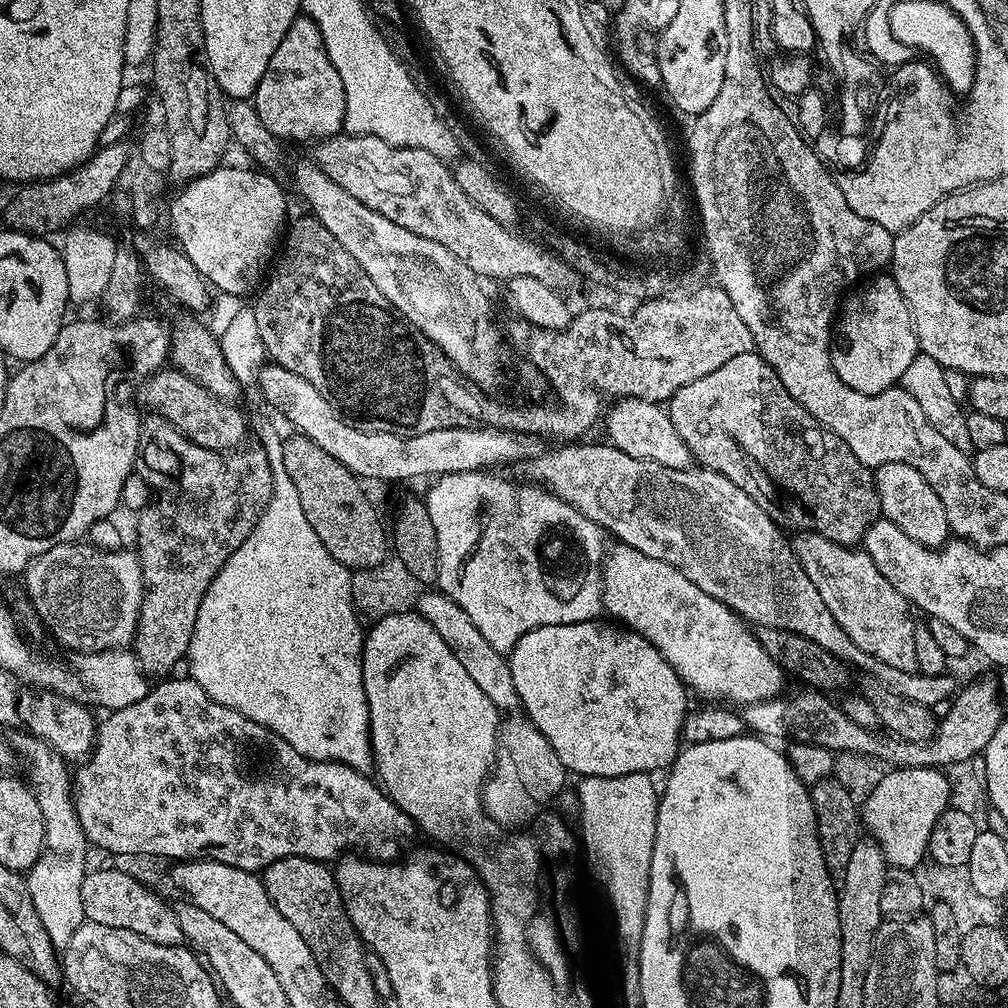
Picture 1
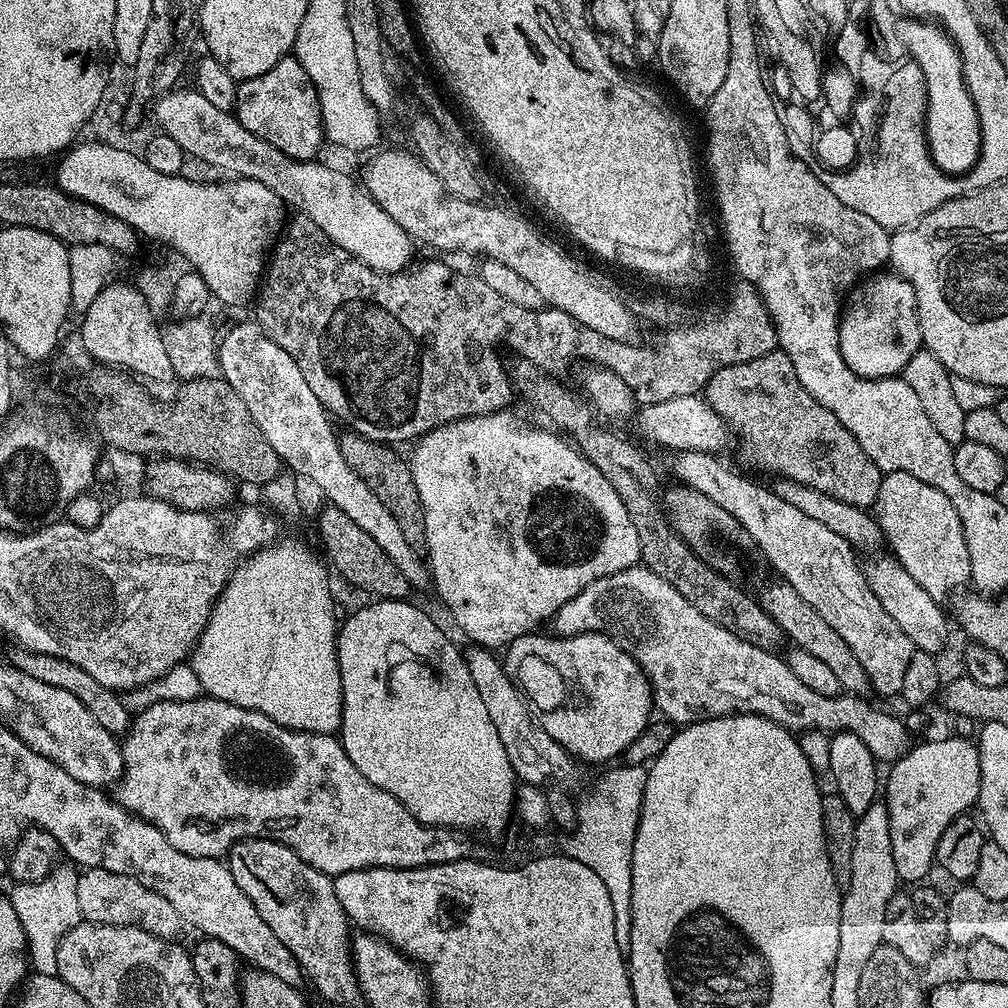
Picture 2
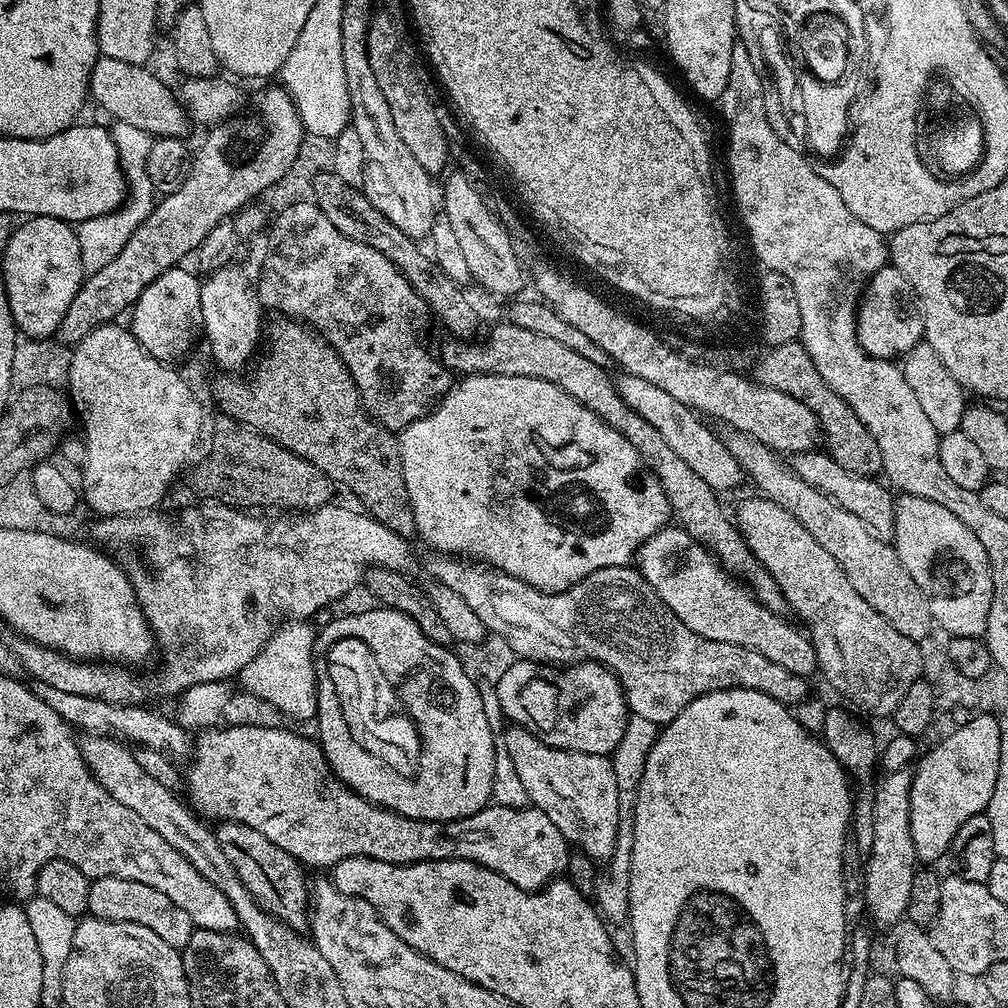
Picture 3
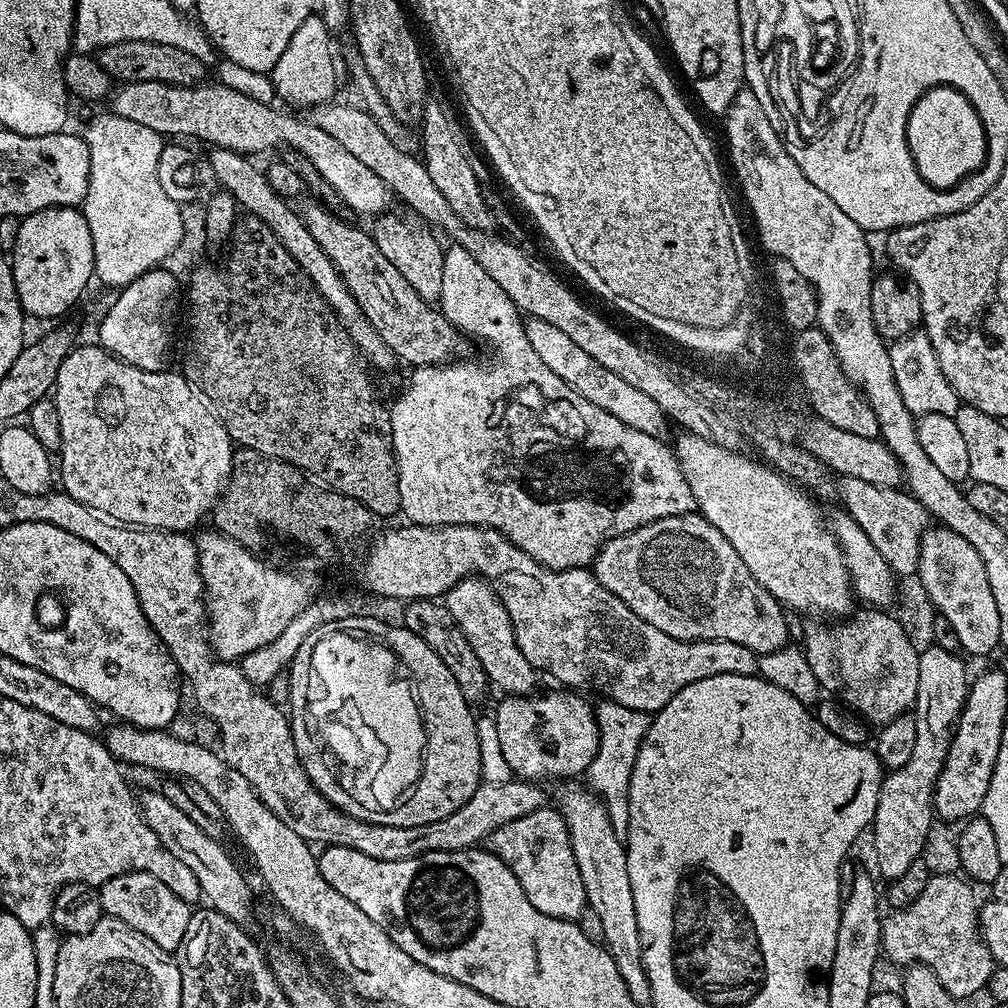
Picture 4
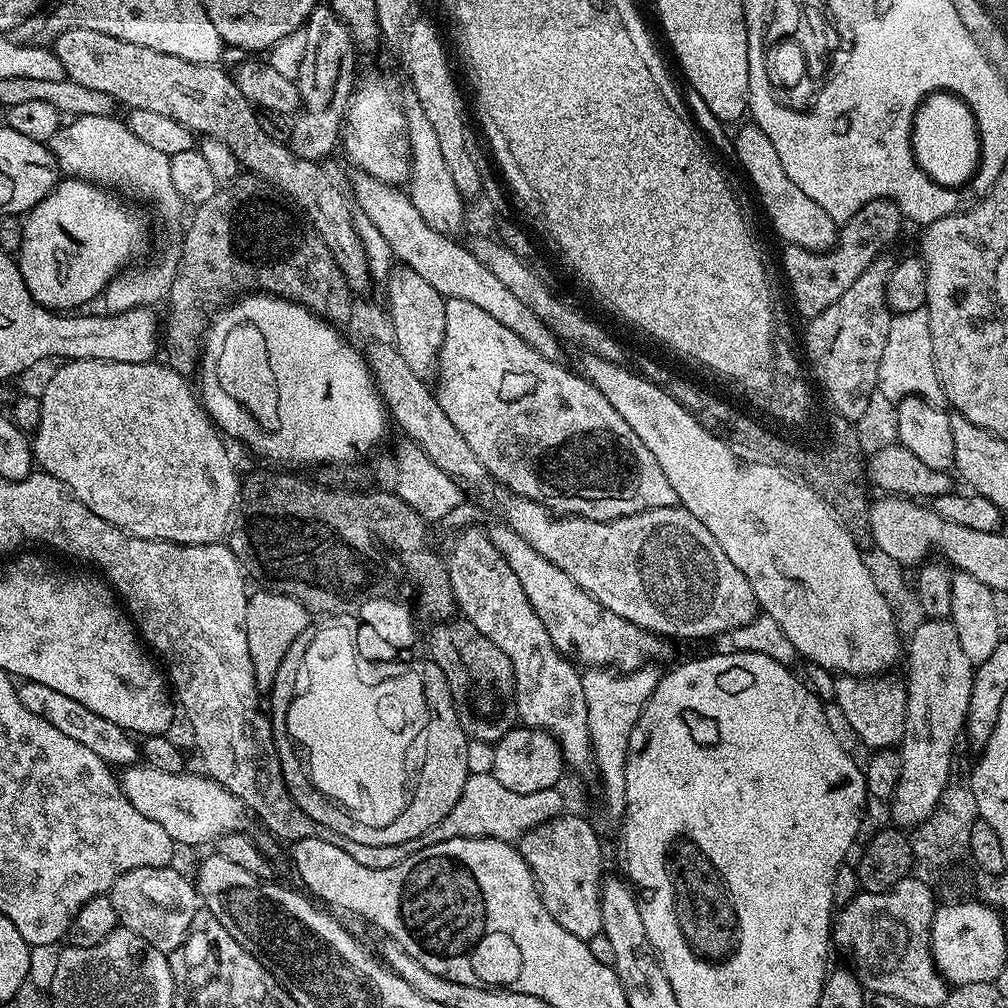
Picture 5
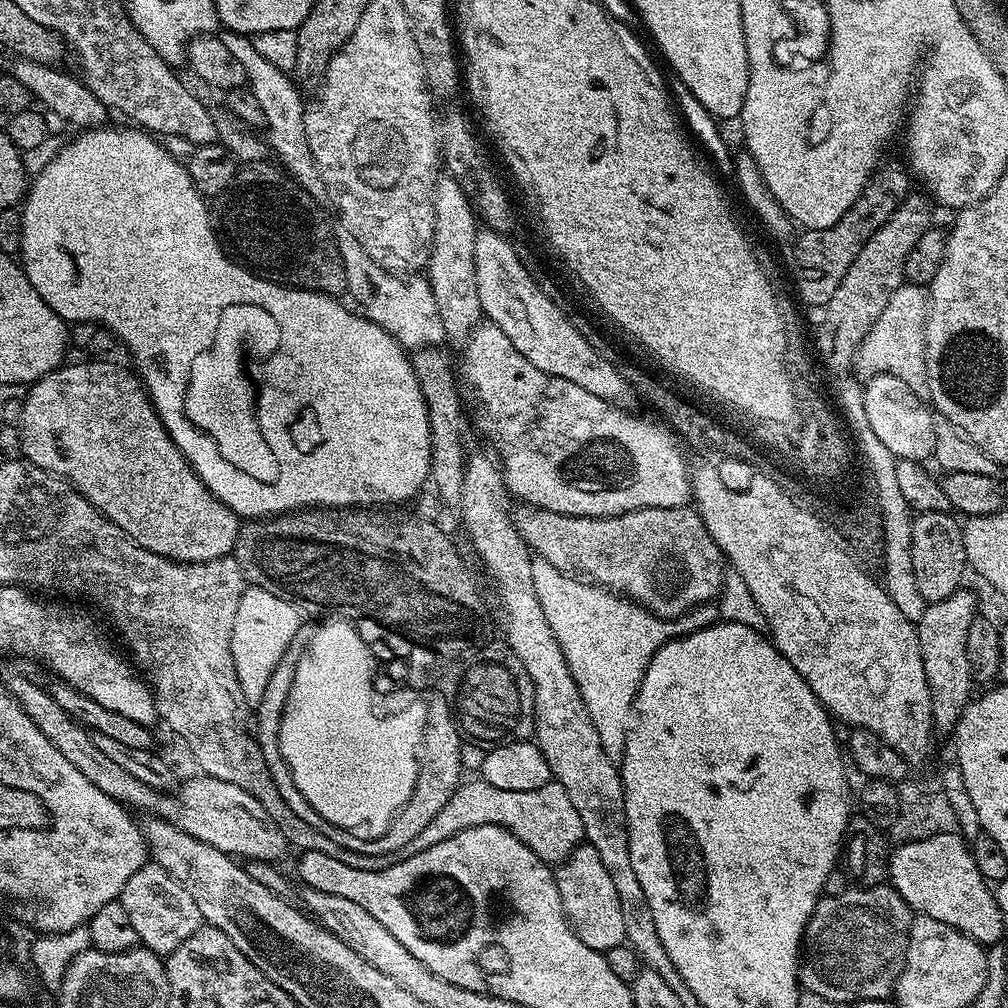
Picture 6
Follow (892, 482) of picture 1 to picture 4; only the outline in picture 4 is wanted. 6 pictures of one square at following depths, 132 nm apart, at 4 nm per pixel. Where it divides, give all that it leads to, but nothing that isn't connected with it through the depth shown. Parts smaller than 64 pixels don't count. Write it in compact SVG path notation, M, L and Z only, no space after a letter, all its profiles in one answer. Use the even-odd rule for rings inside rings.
M929 526L924 529L924 537L920 540L920 557L916 567L916 576L932 603L935 611L944 615L953 626L958 642L964 652L972 656L988 656L1000 648L1000 619L998 618L998 602L994 602L994 590L990 590L990 578L986 578L986 566L982 562L982 554L966 542L954 530L943 526Z

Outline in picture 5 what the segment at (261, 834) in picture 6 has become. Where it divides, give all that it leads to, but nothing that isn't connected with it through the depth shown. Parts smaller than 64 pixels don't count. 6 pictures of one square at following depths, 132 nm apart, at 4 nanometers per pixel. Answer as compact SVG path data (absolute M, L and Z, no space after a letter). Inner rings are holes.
M128 766L121 772L124 773L118 776L120 789L130 806L134 806L138 814L150 818L150 822L158 822L177 845L211 845L224 835L245 831L244 803L207 774L195 776L191 770L167 772L147 766Z

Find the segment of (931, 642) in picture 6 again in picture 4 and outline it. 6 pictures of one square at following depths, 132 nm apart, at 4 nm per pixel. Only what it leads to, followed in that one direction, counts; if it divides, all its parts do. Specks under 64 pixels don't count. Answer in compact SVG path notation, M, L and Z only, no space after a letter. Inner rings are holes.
M929 646L920 652L918 694L914 705L918 735L914 750L910 753L906 766L893 768L885 775L878 794L876 813L870 825L872 848L876 851L875 871L880 871L888 882L897 880L910 866L910 862L924 856L924 845L929 843L932 834L932 795L936 789L938 774L942 774L944 769L960 711L968 697L970 675L968 676L959 658L957 653L935 646Z

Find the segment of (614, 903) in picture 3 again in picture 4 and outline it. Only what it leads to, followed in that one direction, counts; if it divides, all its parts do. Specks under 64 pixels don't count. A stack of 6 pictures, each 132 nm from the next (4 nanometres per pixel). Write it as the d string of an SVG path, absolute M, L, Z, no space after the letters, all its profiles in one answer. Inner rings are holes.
M607 698L601 699L601 701L601 704L597 703L595 705L598 734L600 735L598 738L598 754L594 754L594 762L590 762L586 773L586 784L591 791L595 792L603 800L604 808L610 818L610 826L614 826L616 833L621 838L624 838L627 837L628 827L630 826L630 802L628 801L628 795L630 794L630 774L634 774L634 762L638 758L638 750L646 738L650 716L649 713L630 710L630 706L616 704L613 700Z

